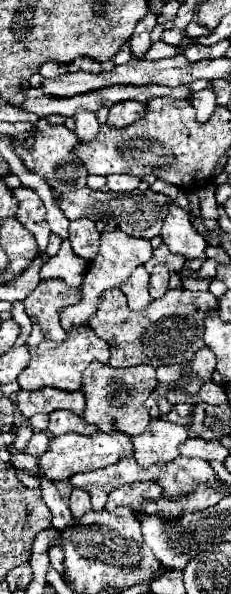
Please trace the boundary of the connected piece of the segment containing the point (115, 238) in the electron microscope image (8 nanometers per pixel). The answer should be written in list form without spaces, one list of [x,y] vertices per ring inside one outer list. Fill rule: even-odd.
[[[110,229],[110,231],[102,231],[100,233],[100,249],[96,259],[92,259],[88,263],[88,271],[84,275],[84,281],[80,285],[82,291],[82,299],[76,305],[64,307],[60,311],[60,325],[64,327],[64,331],[70,331],[76,325],[88,325],[90,319],[96,315],[100,299],[104,295],[104,291],[114,289],[114,287],[122,287],[122,283],[126,283],[126,279],[132,275],[132,271],[140,265],[144,265],[144,261],[148,261],[152,255],[152,245],[150,241],[144,239],[136,239],[130,237],[126,233],[122,233],[120,229]]]

